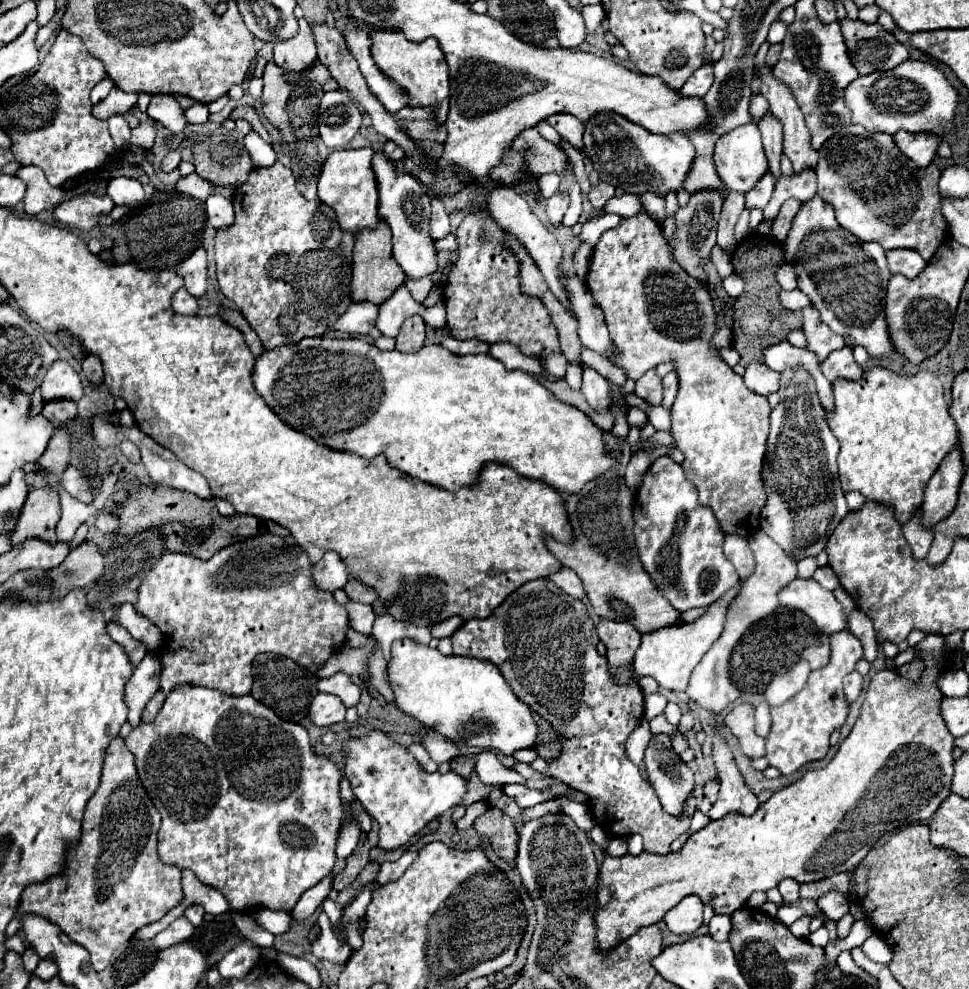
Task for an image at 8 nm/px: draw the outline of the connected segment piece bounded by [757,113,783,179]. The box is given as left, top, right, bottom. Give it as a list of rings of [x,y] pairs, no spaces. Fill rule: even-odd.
[[[769,113],[757,123],[761,137],[763,137],[763,147],[765,155],[769,159],[769,171],[773,171],[773,177],[781,177],[781,155],[783,155],[783,133],[781,133],[781,123]]]

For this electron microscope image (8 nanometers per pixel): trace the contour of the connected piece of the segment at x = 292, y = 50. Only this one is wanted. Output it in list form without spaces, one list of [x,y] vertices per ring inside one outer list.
[[[299,19],[299,33],[283,43],[273,45],[275,63],[285,71],[307,71],[317,63],[317,47],[311,33],[311,27],[305,19]]]

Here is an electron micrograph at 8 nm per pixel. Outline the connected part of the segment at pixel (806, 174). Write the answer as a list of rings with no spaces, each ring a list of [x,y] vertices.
[[[807,169],[803,173],[795,173],[793,177],[781,177],[777,181],[777,187],[773,191],[769,205],[763,209],[763,219],[773,221],[775,211],[779,211],[783,201],[789,197],[795,197],[801,203],[805,203],[813,195],[815,195],[815,173],[811,169]]]

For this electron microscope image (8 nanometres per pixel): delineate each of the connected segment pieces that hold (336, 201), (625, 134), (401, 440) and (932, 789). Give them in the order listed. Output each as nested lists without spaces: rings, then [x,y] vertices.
[[[373,149],[333,151],[323,163],[319,175],[319,199],[335,211],[339,227],[355,235],[363,229],[373,229],[379,223],[377,183],[371,169],[371,157],[373,157]]]
[[[599,113],[587,121],[583,141],[593,167],[599,173],[609,173],[609,183],[627,193],[653,191],[661,197],[669,191],[679,193],[695,155],[695,147],[687,135],[653,135],[617,113]]]
[[[307,337],[301,343],[295,345],[281,345],[269,353],[263,353],[259,359],[255,359],[255,371],[253,371],[253,383],[255,389],[259,391],[259,395],[269,403],[269,407],[291,427],[295,427],[297,431],[309,435],[311,439],[333,447],[337,451],[349,451],[349,453],[357,453],[365,459],[373,459],[375,455],[383,453],[389,461],[391,467],[397,467],[405,473],[409,473],[411,477],[447,489],[447,491],[457,491],[459,487],[467,487],[467,485],[475,485],[475,481],[479,479],[481,469],[485,467],[485,463],[499,463],[499,465],[507,465],[515,471],[519,471],[523,477],[529,479],[539,479],[545,481],[547,485],[551,485],[555,491],[559,493],[575,493],[581,491],[585,483],[597,479],[601,473],[609,471],[617,459],[613,459],[603,441],[603,431],[577,407],[561,403],[559,399],[555,399],[555,395],[541,385],[533,375],[525,373],[525,371],[507,371],[503,367],[501,361],[493,359],[491,355],[453,355],[449,353],[445,347],[441,345],[425,345],[423,349],[419,349],[419,353],[401,353],[397,349],[393,351],[381,351],[375,345],[369,345],[367,341],[361,339],[327,339],[327,337]]]
[[[929,633],[917,647],[921,649],[917,661],[897,667],[895,671],[879,671],[871,679],[861,715],[833,761],[821,771],[807,771],[799,781],[777,791],[755,815],[745,817],[733,811],[733,815],[725,815],[725,819],[711,821],[689,837],[681,851],[669,855],[649,855],[643,851],[637,857],[629,853],[611,857],[606,850],[609,836],[604,837],[603,827],[595,825],[589,835],[604,857],[597,879],[597,951],[605,955],[605,951],[611,951],[641,927],[655,925],[687,895],[699,895],[703,903],[713,905],[715,913],[731,915],[737,907],[745,905],[753,891],[769,891],[783,879],[793,879],[803,885],[833,877],[841,871],[853,871],[885,833],[899,831],[905,827],[905,821],[915,823],[931,819],[951,793],[949,787],[953,777],[953,737],[939,715],[943,693],[937,687],[937,679],[947,671],[951,657],[943,651],[943,637],[935,633]]]

